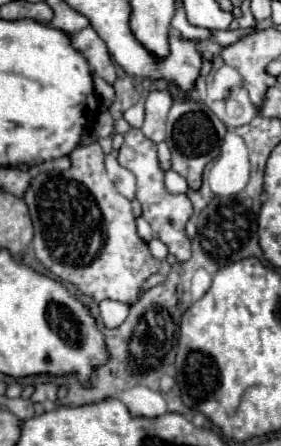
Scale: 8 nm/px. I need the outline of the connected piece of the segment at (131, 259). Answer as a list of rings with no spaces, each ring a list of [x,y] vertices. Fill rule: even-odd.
[[[79,145],[71,153],[71,169],[57,173],[41,173],[31,181],[31,187],[27,189],[23,201],[29,207],[33,225],[35,225],[35,239],[33,239],[33,251],[35,257],[61,281],[67,281],[75,285],[81,293],[91,297],[95,303],[101,303],[103,299],[119,301],[125,305],[133,305],[139,301],[141,285],[157,273],[163,263],[155,259],[143,239],[139,239],[135,229],[135,215],[131,211],[131,201],[117,193],[115,185],[107,177],[105,171],[105,153],[99,145]]]

